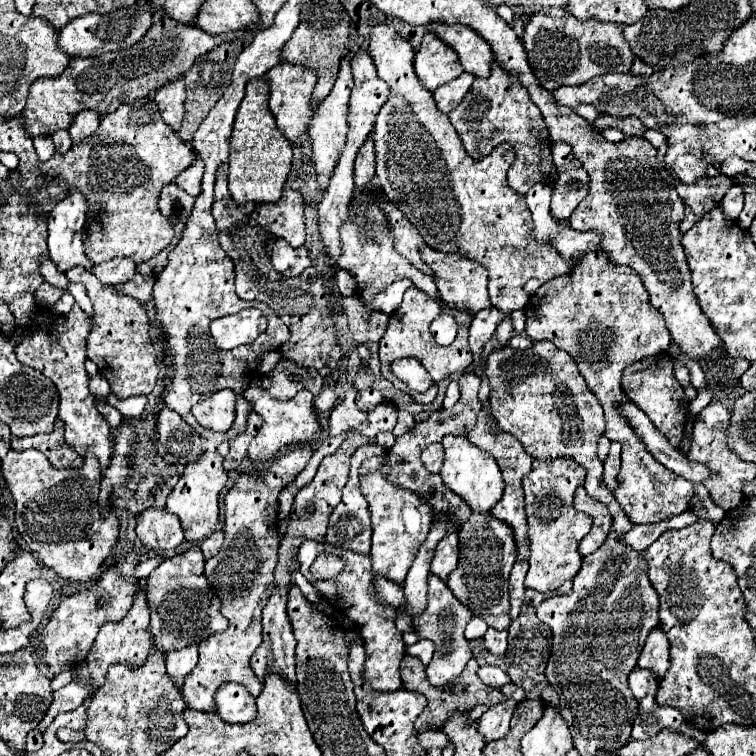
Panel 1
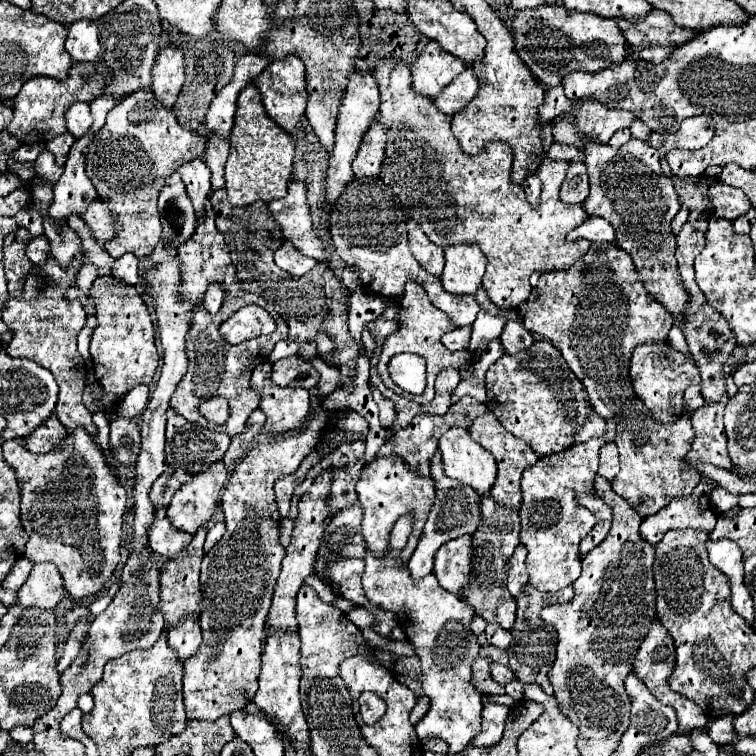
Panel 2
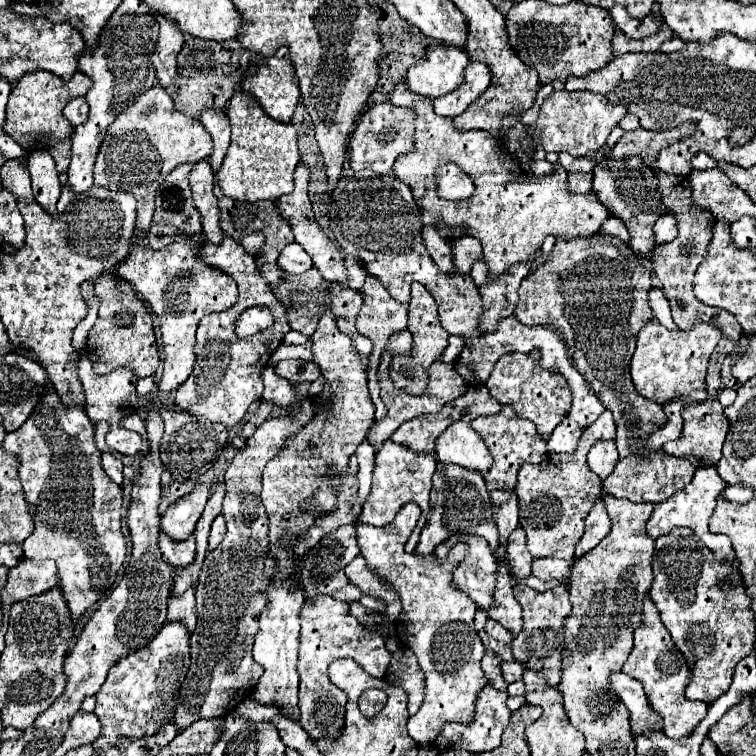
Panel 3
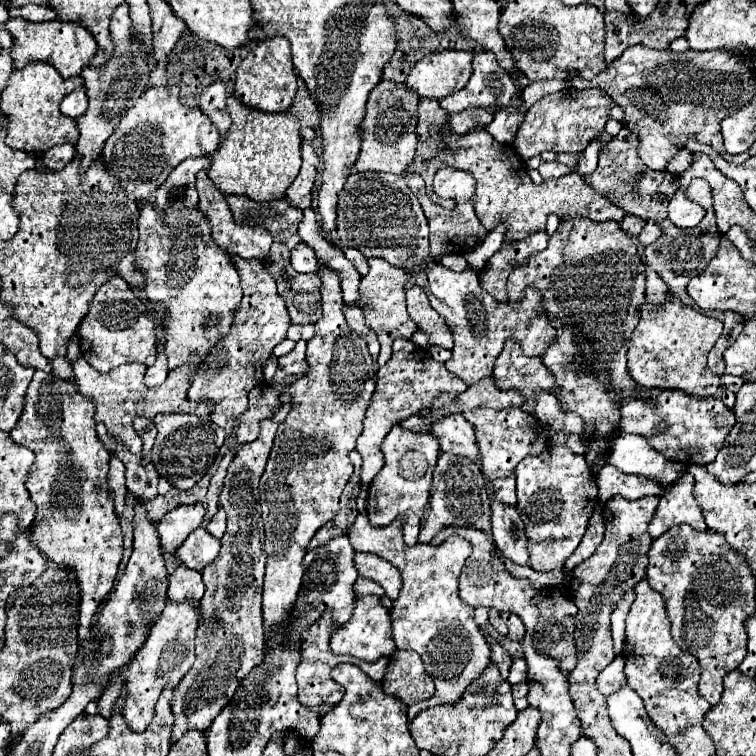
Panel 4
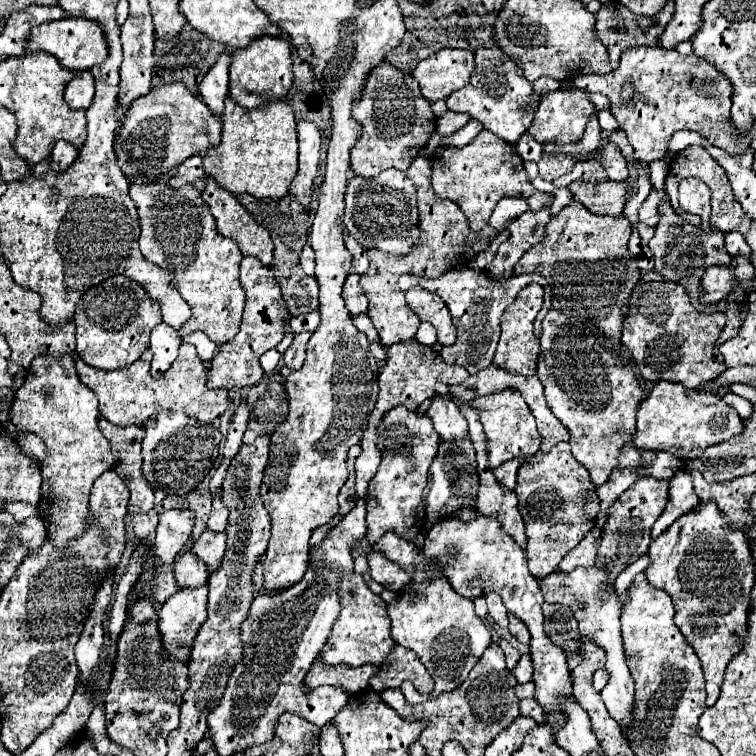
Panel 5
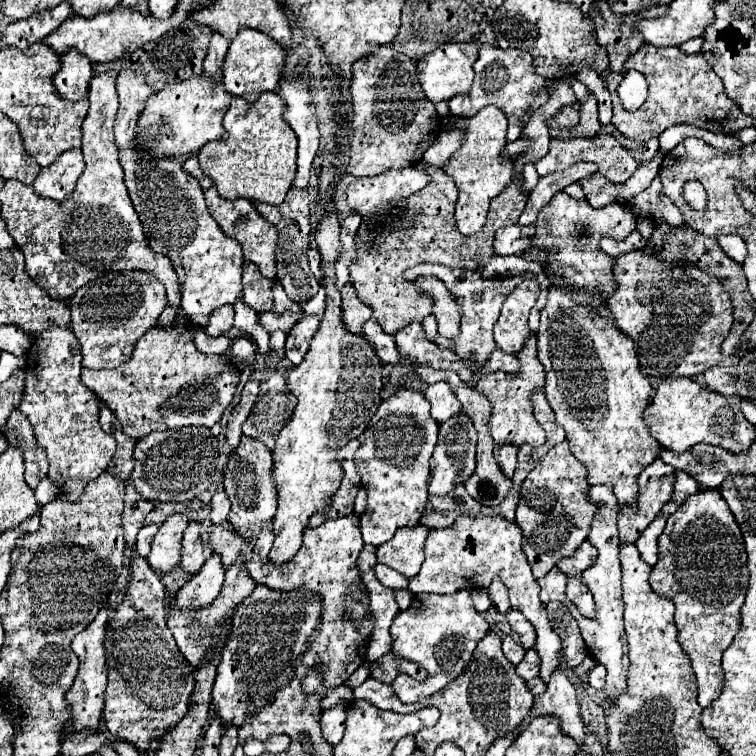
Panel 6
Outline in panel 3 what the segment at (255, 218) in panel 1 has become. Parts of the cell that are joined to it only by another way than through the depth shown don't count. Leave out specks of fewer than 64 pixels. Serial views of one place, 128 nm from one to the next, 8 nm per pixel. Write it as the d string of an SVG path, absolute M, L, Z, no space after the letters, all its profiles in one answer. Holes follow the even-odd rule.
M298 164L296 172L294 172L294 192L286 194L282 198L278 198L276 206L282 214L282 218L288 220L292 232L294 232L294 240L310 254L310 258L314 260L314 266L320 270L320 274L330 280L330 282L340 282L342 286L346 286L346 268L344 268L344 260L340 256L340 250L336 248L336 244L322 232L322 228L318 226L318 222L314 220L314 212L310 206L310 198L308 198L308 180L310 180L310 172L304 164Z

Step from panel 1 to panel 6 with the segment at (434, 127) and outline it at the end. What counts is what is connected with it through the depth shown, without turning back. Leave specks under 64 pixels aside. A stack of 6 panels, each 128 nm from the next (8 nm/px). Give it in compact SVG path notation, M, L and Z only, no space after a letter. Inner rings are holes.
M488 106L480 110L476 116L456 119L445 128L448 132L455 129L464 130L466 135L466 142L452 156L452 160L448 160L448 168L444 168L444 172L458 186L456 224L458 224L458 230L466 236L482 230L482 226L486 224L486 214L492 198L504 192L504 188L508 188L508 184L516 178L514 160L502 156L506 148L506 126L508 126L508 120L504 112L500 112L496 106ZM658 152L652 162L638 168L634 172L634 176L624 184L614 184L608 178L598 176L598 174L582 178L582 180L578 180L578 184L582 186L582 190L586 194L586 200L592 208L604 208L604 206L614 204L614 202L626 204L630 198L638 196L642 190L646 190L650 186L652 178L658 174L662 158L664 156Z

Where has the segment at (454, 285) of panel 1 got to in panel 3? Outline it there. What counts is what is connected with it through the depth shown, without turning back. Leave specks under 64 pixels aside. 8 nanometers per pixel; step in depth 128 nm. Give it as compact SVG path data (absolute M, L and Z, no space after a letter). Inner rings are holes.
M460 236L452 240L450 244L452 244L452 260L454 260L450 274L462 274L462 276L470 274L472 264L482 258L480 242L472 236Z

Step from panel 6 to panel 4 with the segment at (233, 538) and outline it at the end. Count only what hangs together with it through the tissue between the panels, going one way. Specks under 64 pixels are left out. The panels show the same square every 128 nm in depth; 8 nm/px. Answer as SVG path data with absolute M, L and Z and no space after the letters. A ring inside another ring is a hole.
M196 528L186 542L172 554L176 562L192 570L202 570L220 552L220 540L212 538L204 528Z

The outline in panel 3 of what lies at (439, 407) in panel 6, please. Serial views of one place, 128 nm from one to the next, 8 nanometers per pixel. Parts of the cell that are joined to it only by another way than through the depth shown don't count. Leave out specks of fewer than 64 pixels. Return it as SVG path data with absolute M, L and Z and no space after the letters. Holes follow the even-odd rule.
M468 422L450 424L436 440L436 456L444 464L456 464L482 476L492 468L492 456L482 438L472 430Z

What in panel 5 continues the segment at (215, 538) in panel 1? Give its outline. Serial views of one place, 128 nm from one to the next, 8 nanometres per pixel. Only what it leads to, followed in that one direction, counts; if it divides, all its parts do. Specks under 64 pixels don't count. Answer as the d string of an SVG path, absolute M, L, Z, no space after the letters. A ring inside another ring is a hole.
M216 496L214 504L212 504L210 518L208 518L208 530L212 530L212 532L224 532L226 522L228 522L228 508L224 506L222 498Z

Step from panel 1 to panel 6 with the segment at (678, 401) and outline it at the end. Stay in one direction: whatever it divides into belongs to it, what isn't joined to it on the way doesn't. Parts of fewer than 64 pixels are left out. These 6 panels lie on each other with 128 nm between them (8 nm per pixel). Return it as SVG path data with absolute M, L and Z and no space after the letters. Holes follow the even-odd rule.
M630 252L616 258L616 292L608 304L616 326L636 344L646 376L698 376L714 366L732 366L736 356L722 356L720 346L732 326L732 302L724 286L696 266L664 264L656 256Z

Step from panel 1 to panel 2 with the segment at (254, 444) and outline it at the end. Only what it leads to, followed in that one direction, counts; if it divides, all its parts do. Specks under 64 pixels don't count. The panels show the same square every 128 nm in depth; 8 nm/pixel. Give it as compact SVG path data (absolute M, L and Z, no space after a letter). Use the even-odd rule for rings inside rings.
M264 362L252 372L252 388L260 392L260 410L266 414L264 430L272 436L300 430L308 420L310 392L304 388L278 388L268 380L272 370L270 362Z

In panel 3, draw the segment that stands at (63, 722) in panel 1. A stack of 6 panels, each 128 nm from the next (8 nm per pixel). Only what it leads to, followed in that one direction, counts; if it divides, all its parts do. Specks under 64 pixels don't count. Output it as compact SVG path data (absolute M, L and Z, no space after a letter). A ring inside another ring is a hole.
M78 710L74 714L74 718L70 720L70 728L66 732L66 738L68 738L68 746L70 748L78 748L78 746L84 746L84 744L92 744L96 738L100 736L100 722L94 714L90 712L84 712L84 710ZM74 738L78 738L78 746L74 746Z

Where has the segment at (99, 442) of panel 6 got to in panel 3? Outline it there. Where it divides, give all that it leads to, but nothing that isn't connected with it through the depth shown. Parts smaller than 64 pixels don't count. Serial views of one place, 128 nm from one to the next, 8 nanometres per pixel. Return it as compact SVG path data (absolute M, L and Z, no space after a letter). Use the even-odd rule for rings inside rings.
M48 388L26 424L4 438L2 448L20 460L18 474L22 480L24 498L34 516L34 532L22 544L24 556L32 560L56 560L62 580L62 594L66 596L64 600L70 608L70 614L82 616L94 602L104 596L106 588L114 584L118 568L126 558L126 538L122 534L120 520L122 488L106 476L100 464L100 450L94 444L94 426L84 410L66 410L58 394Z

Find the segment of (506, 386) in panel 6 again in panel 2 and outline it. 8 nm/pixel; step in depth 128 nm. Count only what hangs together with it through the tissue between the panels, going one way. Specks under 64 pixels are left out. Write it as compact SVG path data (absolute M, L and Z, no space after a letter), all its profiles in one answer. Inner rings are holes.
M486 412L484 416L478 416L474 420L474 424L470 426L470 436L482 444L488 452L492 452L492 456L496 458L498 462L498 480L490 492L492 500L500 506L506 506L506 508L512 508L512 510L520 510L520 504L522 504L522 490L520 490L520 478L522 478L522 472L536 464L538 456L534 454L534 450L520 438L512 436L508 430L504 430L504 426L500 426L500 422L496 420L496 416L492 412Z

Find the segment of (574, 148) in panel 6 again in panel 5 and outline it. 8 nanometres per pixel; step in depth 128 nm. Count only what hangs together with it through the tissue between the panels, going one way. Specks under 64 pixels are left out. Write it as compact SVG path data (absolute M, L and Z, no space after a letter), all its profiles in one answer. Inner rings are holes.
M606 142L604 148L600 148L598 152L594 152L590 156L592 158L602 158L602 166L606 168L610 180L616 180L616 182L624 182L628 178L628 162L626 158L620 154L618 146L612 144L612 142ZM544 154L542 160L538 162L538 172L544 180L554 180L562 174L568 174L574 168L574 158L570 156L548 156Z

